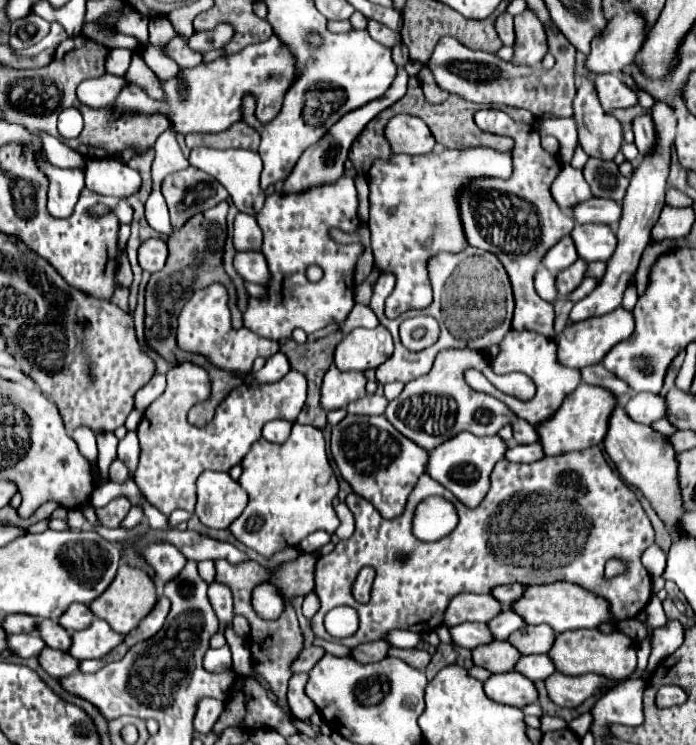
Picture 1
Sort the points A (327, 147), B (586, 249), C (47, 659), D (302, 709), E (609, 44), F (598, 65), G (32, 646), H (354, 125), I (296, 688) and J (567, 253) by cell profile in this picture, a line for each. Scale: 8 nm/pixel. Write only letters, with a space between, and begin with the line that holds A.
A H
B
C
D I
E F
G
J

